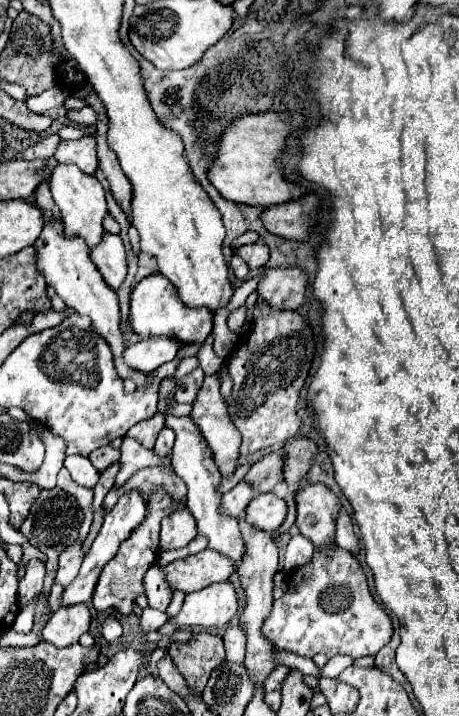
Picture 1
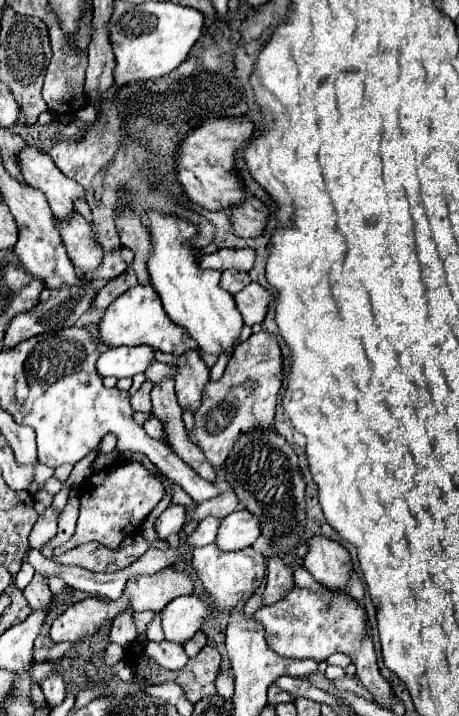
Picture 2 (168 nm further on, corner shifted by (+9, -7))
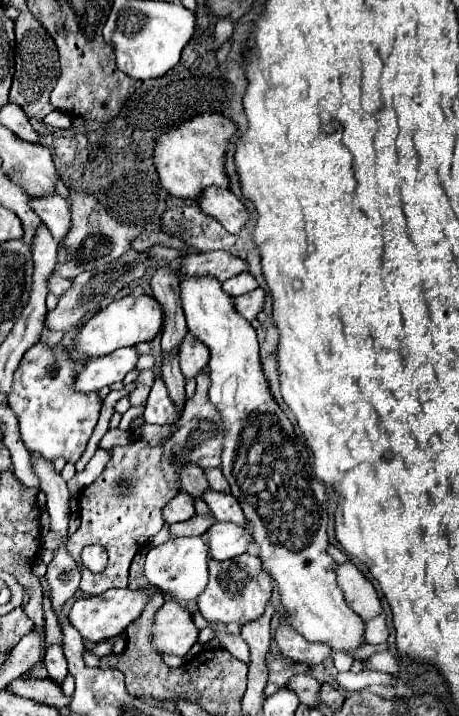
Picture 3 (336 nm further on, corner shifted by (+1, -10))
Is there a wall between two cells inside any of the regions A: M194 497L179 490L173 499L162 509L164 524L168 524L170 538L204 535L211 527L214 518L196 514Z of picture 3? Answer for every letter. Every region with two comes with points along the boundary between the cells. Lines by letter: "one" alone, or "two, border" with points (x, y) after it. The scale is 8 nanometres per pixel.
A: two, border (196, 514), (186, 520), (168, 524)

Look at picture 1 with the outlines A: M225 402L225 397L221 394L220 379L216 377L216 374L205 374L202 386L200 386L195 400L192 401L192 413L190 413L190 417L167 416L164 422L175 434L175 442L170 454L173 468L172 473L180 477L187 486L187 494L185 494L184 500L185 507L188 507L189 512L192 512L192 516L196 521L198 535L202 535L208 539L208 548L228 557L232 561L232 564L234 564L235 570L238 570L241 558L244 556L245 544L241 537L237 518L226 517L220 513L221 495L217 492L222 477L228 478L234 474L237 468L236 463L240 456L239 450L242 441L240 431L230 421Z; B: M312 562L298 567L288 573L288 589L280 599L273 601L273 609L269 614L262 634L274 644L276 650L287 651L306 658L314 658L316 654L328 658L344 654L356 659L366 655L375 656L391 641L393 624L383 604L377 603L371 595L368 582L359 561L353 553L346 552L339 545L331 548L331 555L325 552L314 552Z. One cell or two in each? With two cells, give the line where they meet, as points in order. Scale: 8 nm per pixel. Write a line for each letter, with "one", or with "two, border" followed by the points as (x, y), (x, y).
A: two, border (189, 418), (194, 422), (207, 443), (215, 465), (223, 476)
B: one

